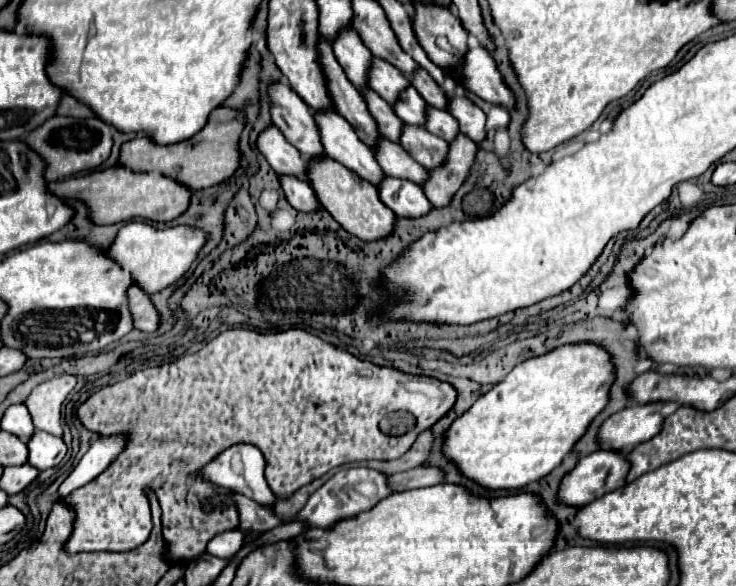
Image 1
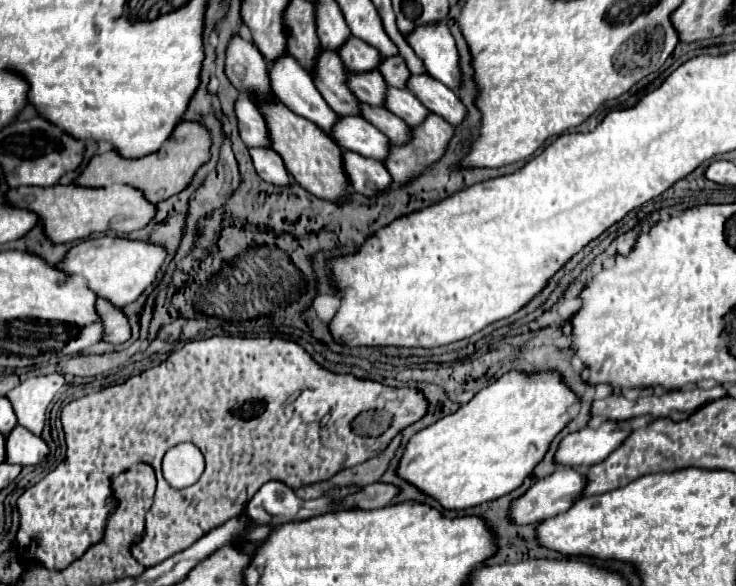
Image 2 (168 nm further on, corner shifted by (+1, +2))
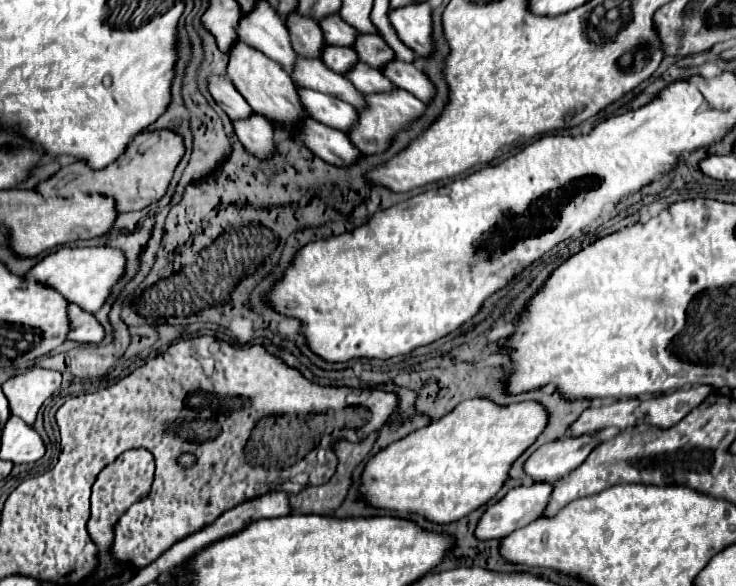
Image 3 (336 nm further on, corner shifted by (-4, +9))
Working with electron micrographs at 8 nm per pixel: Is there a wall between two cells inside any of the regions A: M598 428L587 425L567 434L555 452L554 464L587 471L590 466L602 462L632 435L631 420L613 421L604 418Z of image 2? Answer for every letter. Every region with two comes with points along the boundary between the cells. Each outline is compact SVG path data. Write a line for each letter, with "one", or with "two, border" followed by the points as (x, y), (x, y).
A: one

